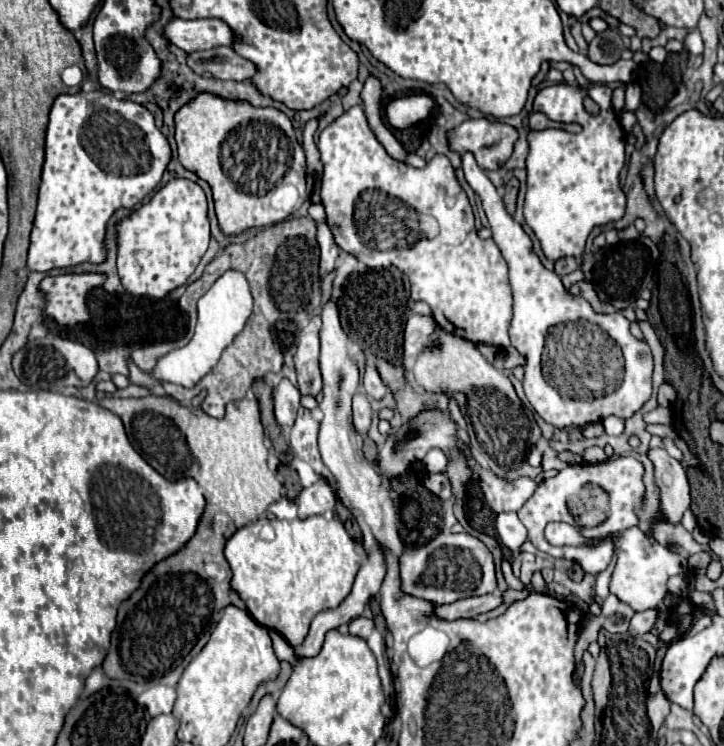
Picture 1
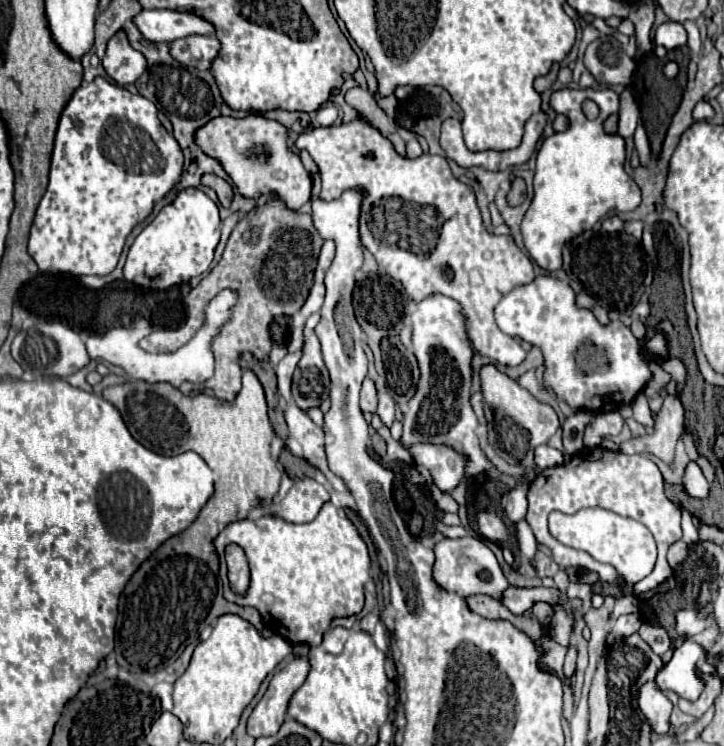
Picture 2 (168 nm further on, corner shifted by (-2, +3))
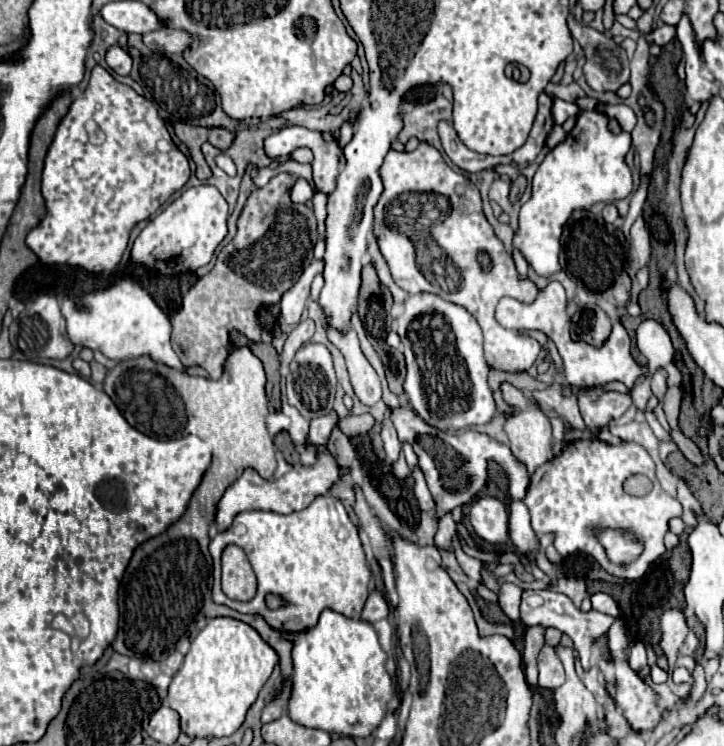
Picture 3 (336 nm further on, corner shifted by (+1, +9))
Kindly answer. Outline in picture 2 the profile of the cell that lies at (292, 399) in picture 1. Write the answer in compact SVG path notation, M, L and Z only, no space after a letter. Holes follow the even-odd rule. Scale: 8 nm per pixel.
M297 350L293 354L287 354L279 364L277 364L277 380L279 380L279 394L289 402L291 400L291 376L293 370L297 366L297 362L301 360L303 350Z

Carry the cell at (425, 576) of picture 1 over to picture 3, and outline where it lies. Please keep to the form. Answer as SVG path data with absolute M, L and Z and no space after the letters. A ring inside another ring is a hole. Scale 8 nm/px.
M502 582L502 584L500 584L498 604L500 604L500 608L504 610L504 614L506 614L512 622L518 622L518 618L520 618L520 614L518 614L520 594L522 594L522 588L518 588L518 586L510 584L510 582Z

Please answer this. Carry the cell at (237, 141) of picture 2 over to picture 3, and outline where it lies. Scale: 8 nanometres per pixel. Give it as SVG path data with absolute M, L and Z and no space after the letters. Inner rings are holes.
M296 178L294 188L292 188L292 200L296 204L304 204L304 202L308 202L312 198L312 194L314 194L312 186L304 178Z

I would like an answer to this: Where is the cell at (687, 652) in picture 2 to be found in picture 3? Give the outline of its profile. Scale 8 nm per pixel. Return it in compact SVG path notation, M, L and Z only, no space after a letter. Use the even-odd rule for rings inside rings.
M636 642L636 646L630 650L630 668L638 672L642 678L650 676L650 666L646 660L646 648L642 642Z

